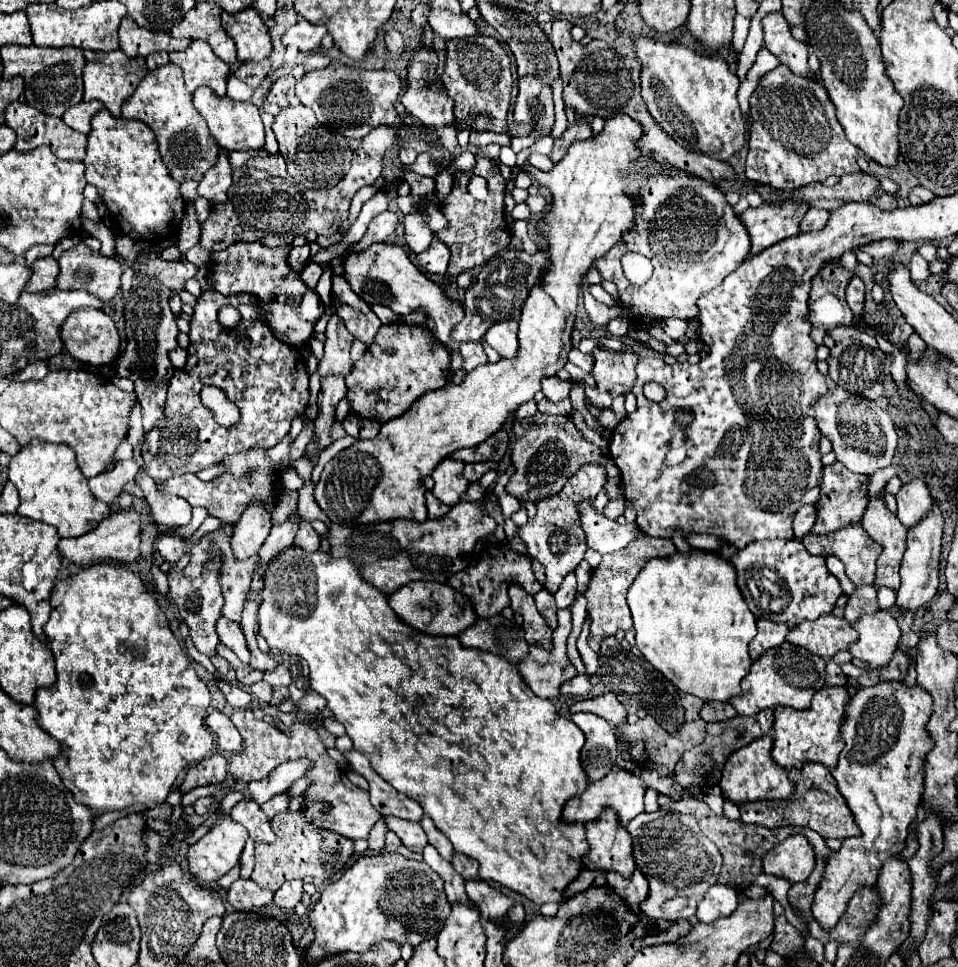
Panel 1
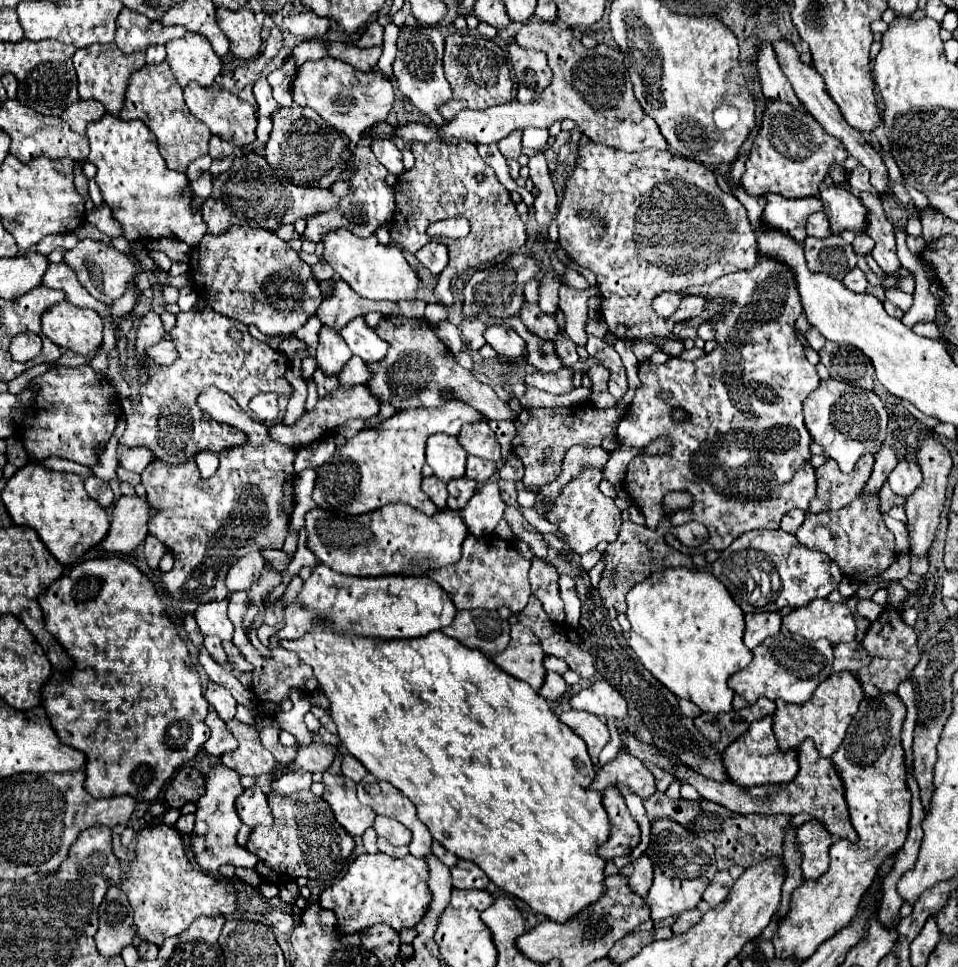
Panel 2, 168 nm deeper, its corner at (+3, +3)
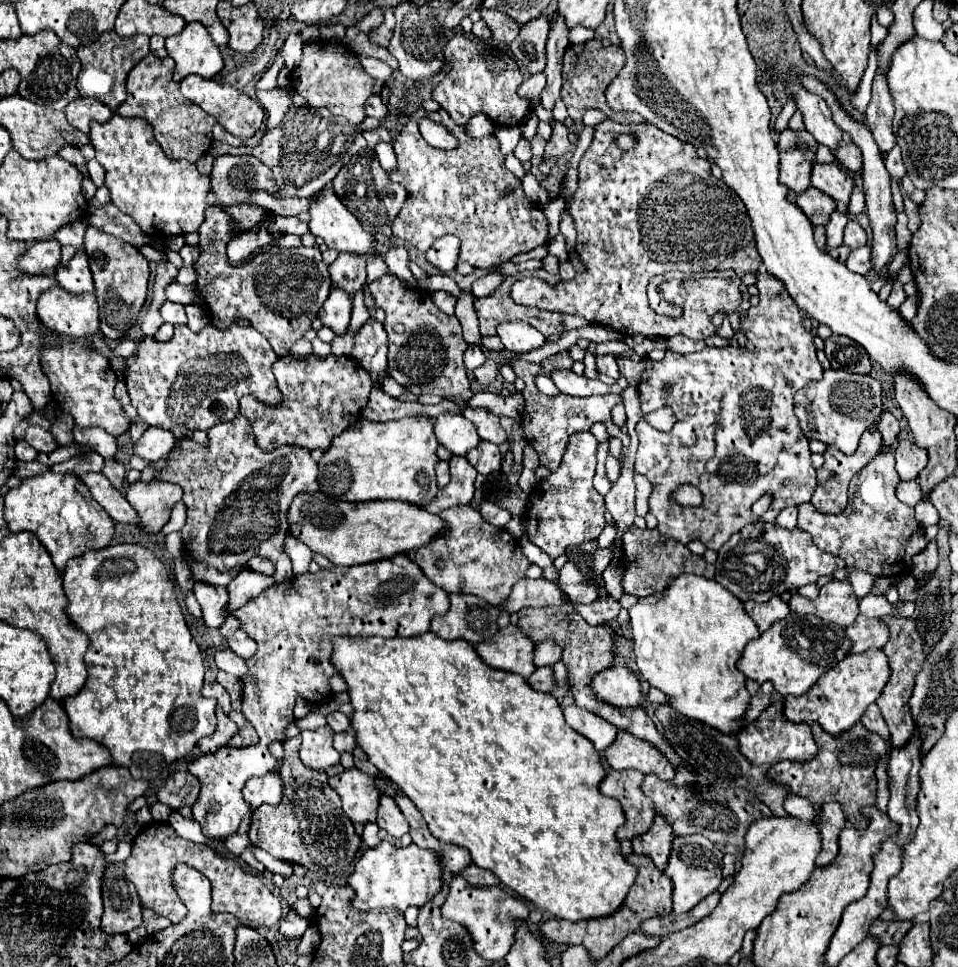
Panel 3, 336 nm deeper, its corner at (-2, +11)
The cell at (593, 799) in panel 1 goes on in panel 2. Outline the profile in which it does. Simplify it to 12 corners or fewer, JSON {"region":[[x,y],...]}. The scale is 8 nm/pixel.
{"region":[[619,751],[597,775],[603,789],[629,785],[641,799],[657,791],[653,773]]}

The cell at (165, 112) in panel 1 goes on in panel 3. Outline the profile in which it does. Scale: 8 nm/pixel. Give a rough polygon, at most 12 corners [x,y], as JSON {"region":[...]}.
{"region":[[170,57],[128,75],[122,117],[142,117],[172,159],[196,163],[216,121],[172,79]]}

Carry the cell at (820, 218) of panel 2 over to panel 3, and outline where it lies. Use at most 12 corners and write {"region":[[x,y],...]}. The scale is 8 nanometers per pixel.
{"region":[[836,209],[826,223],[828,247],[840,247],[848,217]]}

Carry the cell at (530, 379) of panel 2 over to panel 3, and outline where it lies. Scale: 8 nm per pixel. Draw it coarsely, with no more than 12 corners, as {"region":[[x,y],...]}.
{"region":[[556,369],[550,379],[574,397],[621,394],[617,385]]}

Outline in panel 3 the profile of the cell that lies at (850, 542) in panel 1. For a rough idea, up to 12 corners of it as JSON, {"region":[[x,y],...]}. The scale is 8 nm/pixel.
{"region":[[894,447],[850,481],[842,513],[798,509],[798,529],[874,577],[926,547],[896,499]]}

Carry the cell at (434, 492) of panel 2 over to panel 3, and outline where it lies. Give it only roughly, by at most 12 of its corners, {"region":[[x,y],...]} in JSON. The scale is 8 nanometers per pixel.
{"region":[[438,461],[436,481],[438,487],[446,487],[450,481],[448,461]]}

